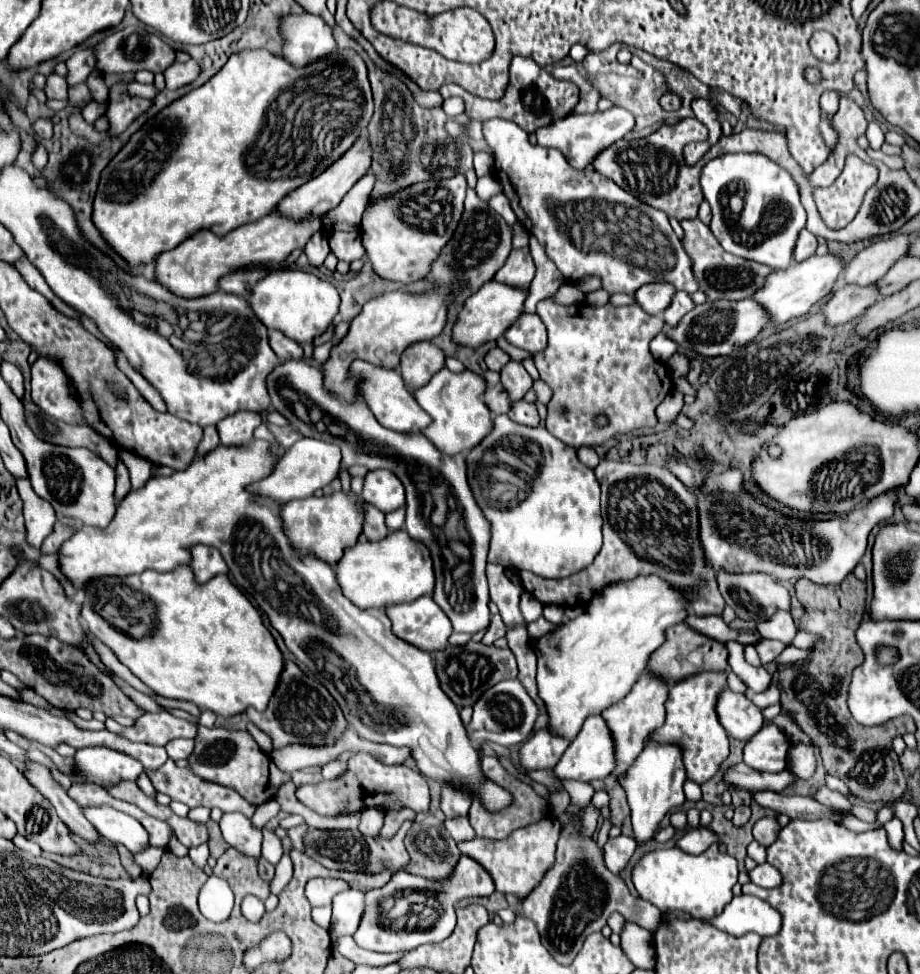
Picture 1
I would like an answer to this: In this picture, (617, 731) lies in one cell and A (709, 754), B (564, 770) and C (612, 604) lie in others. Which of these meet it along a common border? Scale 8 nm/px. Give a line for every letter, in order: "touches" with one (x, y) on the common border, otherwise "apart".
A: touches (665, 712)
B: touches (613, 739)
C: touches (626, 693)

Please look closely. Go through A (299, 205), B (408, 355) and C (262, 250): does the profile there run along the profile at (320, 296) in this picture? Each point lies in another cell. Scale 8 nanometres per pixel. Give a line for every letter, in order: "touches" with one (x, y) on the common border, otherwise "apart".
A: apart
B: apart
C: touches (270, 265)

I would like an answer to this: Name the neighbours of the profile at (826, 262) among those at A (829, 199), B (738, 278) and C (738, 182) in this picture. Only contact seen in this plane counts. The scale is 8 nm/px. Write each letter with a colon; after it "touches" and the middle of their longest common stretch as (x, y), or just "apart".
A: apart
B: touches (763, 283)
C: touches (785, 268)

